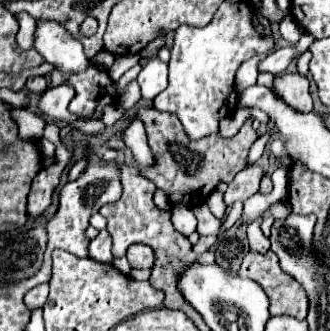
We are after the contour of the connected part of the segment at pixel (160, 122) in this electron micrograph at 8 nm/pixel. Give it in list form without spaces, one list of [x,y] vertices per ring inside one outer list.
[[[153,106],[151,108],[139,108],[137,114],[131,116],[107,140],[107,148],[123,152],[127,164],[133,164],[133,154],[131,154],[131,150],[123,142],[123,132],[137,118],[145,124],[149,146],[151,146],[151,152],[153,152],[153,158],[155,158],[153,166],[141,166],[139,172],[145,178],[149,178],[159,190],[163,190],[165,196],[167,196],[167,200],[173,206],[175,204],[187,206],[187,208],[199,206],[201,202],[205,202],[209,198],[209,194],[217,188],[219,182],[231,182],[235,178],[235,174],[241,172],[241,168],[247,168],[249,148],[257,140],[257,132],[253,130],[251,120],[247,120],[243,124],[243,128],[233,138],[223,138],[219,134],[209,134],[205,138],[191,140],[191,138],[187,138],[185,130],[183,130],[183,126],[181,126],[181,122],[179,122],[179,118],[175,114],[157,112]]]

